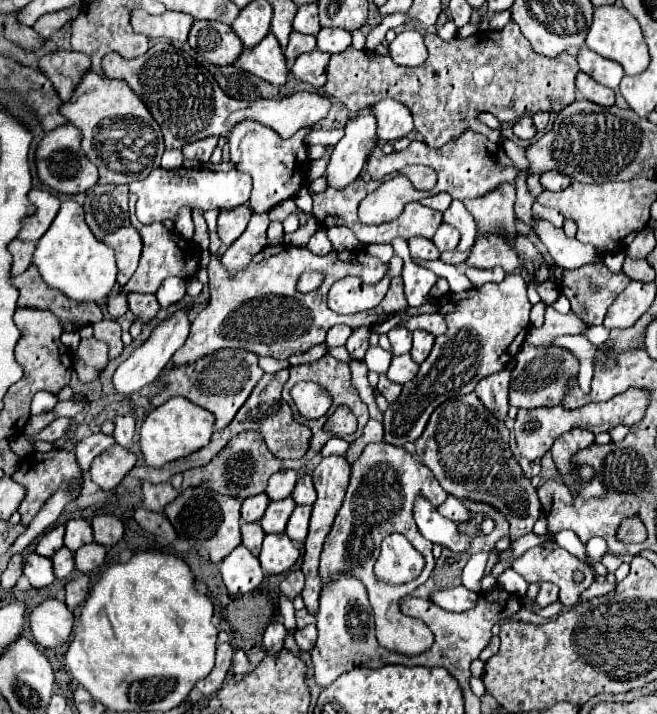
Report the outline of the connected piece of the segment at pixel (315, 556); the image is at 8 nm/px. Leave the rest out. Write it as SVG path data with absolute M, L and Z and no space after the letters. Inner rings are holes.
M328 456L328 458L322 458L322 462L316 466L314 474L314 486L316 486L316 492L318 492L318 500L314 502L312 506L312 518L310 518L310 532L308 532L308 538L304 542L304 562L302 562L302 572L306 576L306 586L302 590L302 600L306 604L306 610L308 614L316 616L318 612L318 598L320 598L320 576L318 576L318 566L320 566L320 554L322 554L322 546L324 546L324 540L332 528L332 522L342 506L342 500L344 500L344 494L346 494L346 488L348 488L348 478L350 478L350 466L348 462L342 458L342 456Z

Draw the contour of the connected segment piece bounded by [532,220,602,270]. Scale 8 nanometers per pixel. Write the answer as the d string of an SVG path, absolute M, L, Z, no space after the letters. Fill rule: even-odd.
M534 220L534 234L546 244L554 262L562 268L574 270L586 264L596 264L602 260L602 252L590 244L582 244L576 238L566 238L562 228L554 228L550 222Z

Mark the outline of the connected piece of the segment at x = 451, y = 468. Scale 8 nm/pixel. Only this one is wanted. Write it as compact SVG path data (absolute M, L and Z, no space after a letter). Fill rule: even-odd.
M475 392L464 395L462 399L470 408L460 408L460 400L452 398L432 412L424 434L414 444L420 462L428 466L444 490L458 500L490 504L506 518L512 514L512 540L530 534L534 522L542 514L542 506L534 486L524 476L510 450L510 430L502 420L486 410ZM448 480L462 484L448 484Z

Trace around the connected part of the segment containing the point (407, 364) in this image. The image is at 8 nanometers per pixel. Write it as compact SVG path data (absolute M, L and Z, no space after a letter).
M402 354L402 356L392 356L392 364L386 376L396 384L404 384L416 376L416 370L418 370L418 364L412 360L412 356Z

